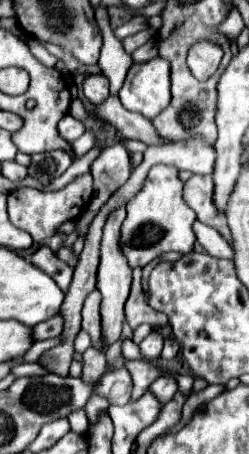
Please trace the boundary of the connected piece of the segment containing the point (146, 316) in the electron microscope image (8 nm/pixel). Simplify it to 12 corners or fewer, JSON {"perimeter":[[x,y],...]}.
{"perimeter":[[136,268],[126,302],[126,322],[132,330],[144,322],[164,328],[168,318],[148,306]]}

